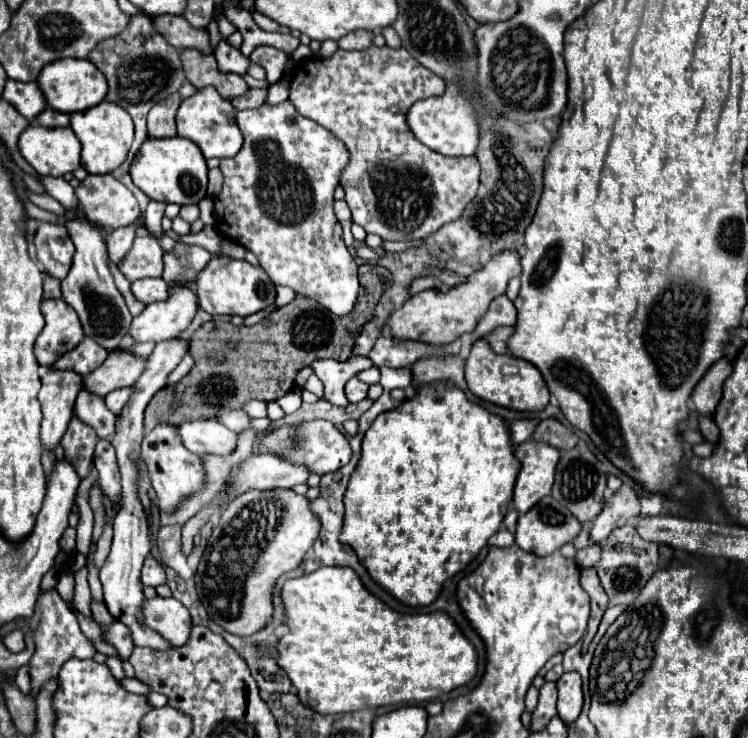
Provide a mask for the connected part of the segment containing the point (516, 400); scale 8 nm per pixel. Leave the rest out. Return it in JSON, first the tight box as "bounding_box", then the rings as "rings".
{"bounding_box":[466,338,550,412],"rings":[[[486,338],[476,340],[470,348],[470,354],[466,358],[466,382],[474,396],[520,412],[542,410],[550,400],[548,386],[534,364],[512,354],[496,354]]]}

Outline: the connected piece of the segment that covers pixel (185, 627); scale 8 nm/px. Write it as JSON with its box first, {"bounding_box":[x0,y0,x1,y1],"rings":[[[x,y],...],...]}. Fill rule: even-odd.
{"bounding_box":[142,598,192,646],"rings":[[[152,598],[142,608],[146,624],[156,628],[174,646],[184,646],[192,634],[192,618],[188,608],[176,598]]]}

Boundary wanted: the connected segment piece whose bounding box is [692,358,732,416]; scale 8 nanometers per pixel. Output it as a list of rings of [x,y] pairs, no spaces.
[[[720,358],[718,362],[714,362],[708,368],[708,372],[696,384],[696,388],[692,392],[692,402],[700,414],[712,416],[712,412],[722,396],[722,384],[730,376],[730,372],[732,372],[732,362],[726,358]]]

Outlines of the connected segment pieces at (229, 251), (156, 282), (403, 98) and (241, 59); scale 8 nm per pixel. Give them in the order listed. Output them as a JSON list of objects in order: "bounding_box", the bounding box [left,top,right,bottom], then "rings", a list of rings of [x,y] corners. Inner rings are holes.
[{"bounding_box":[222,240,260,266],"rings":[[[224,240],[224,242],[222,242],[222,254],[224,254],[224,256],[230,256],[230,258],[242,258],[242,260],[254,264],[254,266],[260,266],[258,258],[256,258],[252,252],[244,250],[240,244],[236,244],[236,242],[232,242],[232,240]]]},{"bounding_box":[132,278,168,304],"rings":[[[142,278],[132,282],[132,294],[136,300],[150,304],[156,300],[164,300],[168,296],[168,288],[164,286],[162,278]]]},{"bounding_box":[290,46,480,242],"rings":[[[370,46],[366,50],[336,50],[330,58],[326,60],[318,60],[318,64],[312,64],[308,70],[296,70],[294,72],[294,80],[292,80],[292,86],[290,86],[290,102],[296,106],[296,110],[322,124],[324,128],[328,128],[330,132],[336,134],[338,140],[342,140],[346,144],[346,148],[350,150],[350,164],[348,168],[342,172],[340,176],[340,186],[344,188],[346,192],[346,202],[352,210],[352,220],[356,224],[360,224],[366,232],[372,232],[372,234],[378,234],[382,240],[392,240],[392,242],[400,242],[400,240],[424,240],[428,236],[432,236],[442,224],[446,224],[448,220],[456,220],[460,216],[460,212],[468,206],[468,202],[476,196],[476,190],[478,190],[478,176],[480,176],[480,164],[476,160],[476,156],[444,156],[440,152],[432,152],[430,148],[426,148],[420,140],[416,140],[416,136],[412,134],[408,122],[406,122],[406,114],[408,114],[408,108],[418,102],[418,100],[424,100],[424,98],[430,98],[430,96],[442,96],[446,90],[446,84],[444,80],[440,80],[436,74],[432,74],[428,68],[424,68],[422,64],[418,64],[404,48],[398,48],[398,50],[392,50],[388,46]]]},{"bounding_box":[214,38,250,74],"rings":[[[224,38],[218,42],[216,50],[214,50],[214,56],[218,60],[218,68],[222,72],[236,72],[236,74],[248,74],[248,66],[250,66],[250,60],[246,56],[240,54],[238,48],[230,46]]]}]

